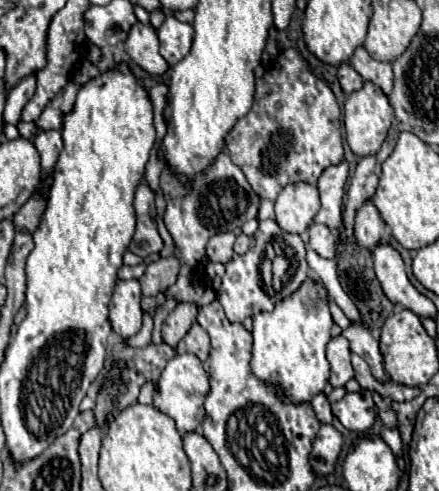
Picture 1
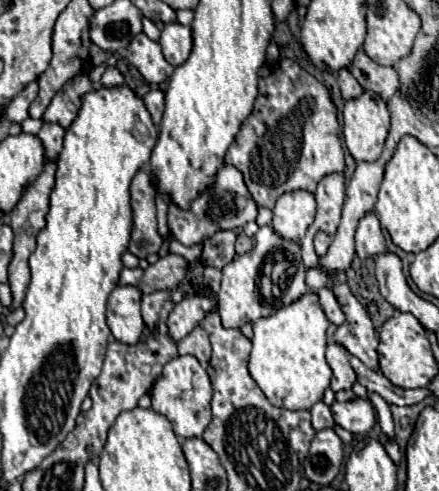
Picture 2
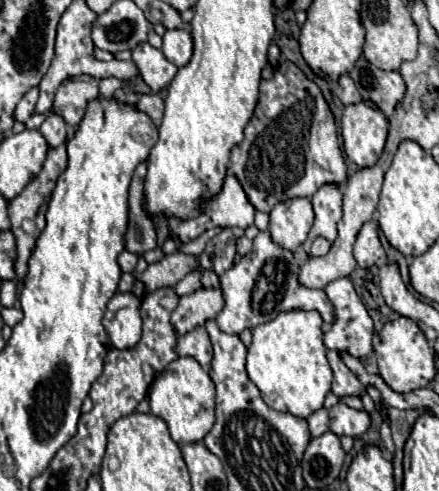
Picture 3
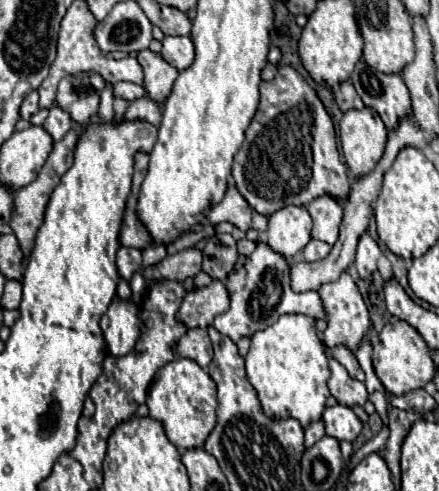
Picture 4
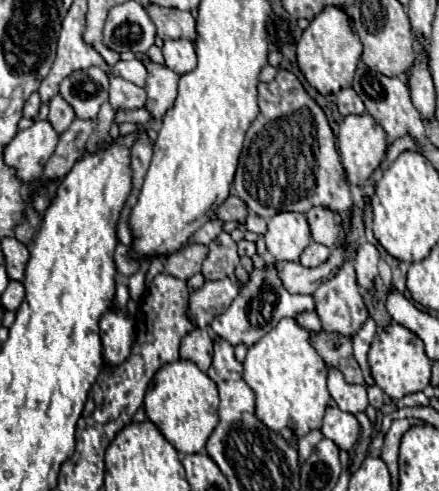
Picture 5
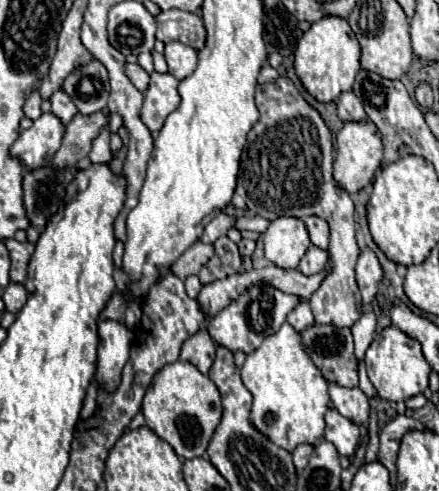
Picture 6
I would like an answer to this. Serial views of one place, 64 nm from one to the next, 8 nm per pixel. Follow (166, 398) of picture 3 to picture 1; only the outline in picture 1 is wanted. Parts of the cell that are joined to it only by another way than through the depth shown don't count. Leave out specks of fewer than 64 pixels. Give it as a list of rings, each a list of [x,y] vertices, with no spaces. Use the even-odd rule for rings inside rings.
[[[176,354],[166,368],[162,370],[158,382],[156,382],[156,394],[154,394],[154,406],[168,414],[174,422],[178,432],[184,436],[188,432],[200,430],[200,420],[204,418],[204,398],[208,394],[208,374],[202,368],[202,362],[198,356],[192,354]]]

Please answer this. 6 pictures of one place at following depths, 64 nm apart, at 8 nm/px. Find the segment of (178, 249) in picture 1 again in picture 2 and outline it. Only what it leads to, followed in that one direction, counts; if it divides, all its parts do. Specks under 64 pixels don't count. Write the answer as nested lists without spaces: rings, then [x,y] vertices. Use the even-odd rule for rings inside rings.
[[[222,164],[222,168],[214,176],[214,182],[202,194],[198,194],[196,200],[192,200],[188,210],[182,210],[174,202],[170,202],[168,228],[170,234],[184,246],[196,246],[198,240],[206,240],[220,230],[242,228],[244,224],[256,220],[256,208],[258,206],[244,184],[242,172],[232,164]]]

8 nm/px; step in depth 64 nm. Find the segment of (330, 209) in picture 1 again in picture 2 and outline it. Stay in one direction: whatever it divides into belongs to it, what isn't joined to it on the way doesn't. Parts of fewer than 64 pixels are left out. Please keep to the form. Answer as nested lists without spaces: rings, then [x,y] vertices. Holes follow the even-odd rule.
[[[334,172],[334,174],[324,176],[318,182],[318,188],[314,194],[318,202],[318,212],[316,212],[312,226],[306,232],[306,238],[300,242],[302,252],[306,252],[304,262],[312,262],[312,264],[318,262],[318,256],[314,254],[314,250],[310,250],[314,232],[324,230],[330,236],[334,236],[340,224],[340,212],[342,212],[342,202],[344,202],[344,172]]]

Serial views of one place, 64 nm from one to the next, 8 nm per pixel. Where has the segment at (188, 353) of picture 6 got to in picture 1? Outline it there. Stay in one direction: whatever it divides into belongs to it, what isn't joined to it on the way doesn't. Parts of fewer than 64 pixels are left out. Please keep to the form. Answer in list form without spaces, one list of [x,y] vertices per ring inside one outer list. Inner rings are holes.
[[[194,322],[192,328],[188,330],[188,334],[178,342],[176,350],[178,350],[178,354],[192,352],[204,362],[208,358],[208,354],[210,354],[210,338],[208,338],[206,330],[198,322]]]

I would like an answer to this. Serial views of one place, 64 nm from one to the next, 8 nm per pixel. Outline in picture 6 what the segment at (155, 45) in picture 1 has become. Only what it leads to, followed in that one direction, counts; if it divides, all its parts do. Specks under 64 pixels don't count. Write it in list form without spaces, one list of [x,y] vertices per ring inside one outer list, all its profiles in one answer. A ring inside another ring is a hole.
[[[152,72],[148,90],[144,92],[144,106],[142,106],[142,122],[154,132],[160,130],[168,112],[174,112],[180,104],[178,96],[178,80],[166,72]]]

